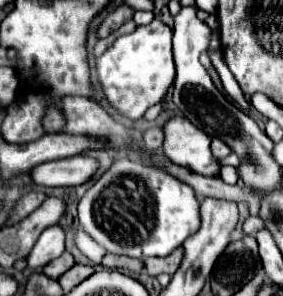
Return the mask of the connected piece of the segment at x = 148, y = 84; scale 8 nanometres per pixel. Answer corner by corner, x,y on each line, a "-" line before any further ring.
153,20
147,26
137,26
131,34
119,36
113,46
97,58
97,80
103,88
103,96
111,108
129,120
139,120
149,106
161,102
167,94
173,78
175,64
171,52
171,28
161,20

